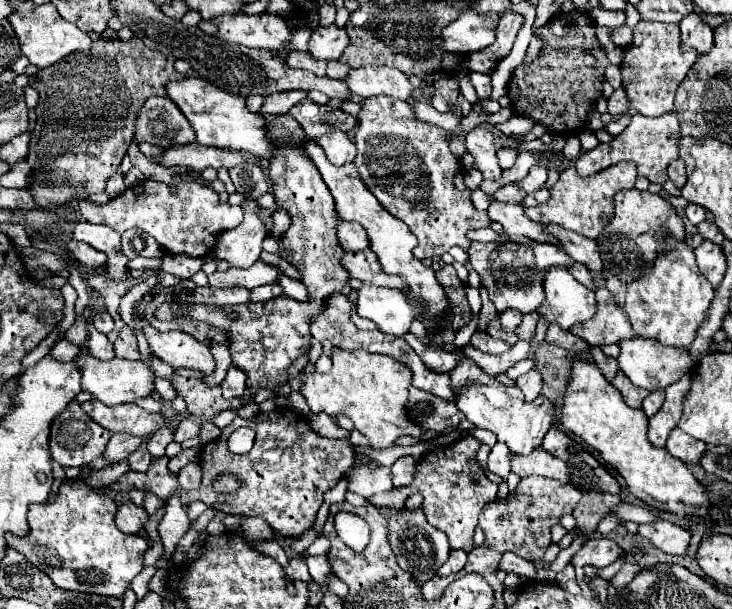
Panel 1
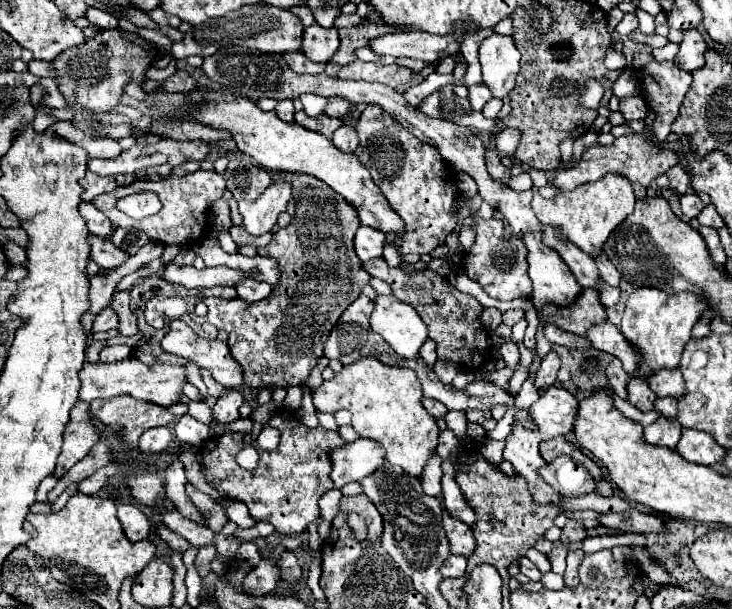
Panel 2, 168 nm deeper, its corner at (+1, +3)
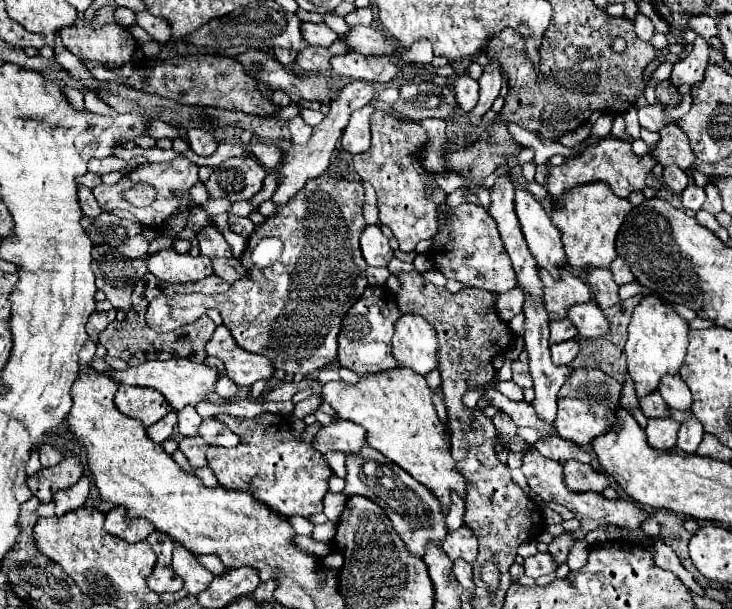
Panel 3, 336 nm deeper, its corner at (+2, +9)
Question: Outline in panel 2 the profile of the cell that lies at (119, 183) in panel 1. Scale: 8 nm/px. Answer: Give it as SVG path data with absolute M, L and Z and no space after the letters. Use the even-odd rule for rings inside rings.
M87 172L87 176L79 182L85 190L83 190L83 200L93 200L97 194L105 194L117 188L117 182L113 176L97 176L93 172Z

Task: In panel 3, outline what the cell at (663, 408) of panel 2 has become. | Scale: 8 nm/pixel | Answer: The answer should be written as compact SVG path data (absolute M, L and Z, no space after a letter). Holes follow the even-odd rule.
M684 410L684 422L680 424L680 430L678 430L678 442L676 446L688 454L694 454L696 452L696 446L700 444L700 438L704 434L704 428L700 426L700 422L696 422L694 414L690 410Z

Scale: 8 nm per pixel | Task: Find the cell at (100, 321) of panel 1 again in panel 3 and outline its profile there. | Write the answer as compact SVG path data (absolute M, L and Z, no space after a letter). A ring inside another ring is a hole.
M108 310L108 312L92 312L92 316L88 318L88 324L86 324L86 332L90 336L96 336L100 334L112 320L116 318L116 310Z

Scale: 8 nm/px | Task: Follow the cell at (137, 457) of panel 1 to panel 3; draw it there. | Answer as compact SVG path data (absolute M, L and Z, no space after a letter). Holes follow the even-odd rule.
M172 410L170 414L166 414L162 420L158 420L156 424L148 426L148 438L154 440L156 444L162 444L166 440L172 438L172 432L174 432L174 426L176 426L176 412Z

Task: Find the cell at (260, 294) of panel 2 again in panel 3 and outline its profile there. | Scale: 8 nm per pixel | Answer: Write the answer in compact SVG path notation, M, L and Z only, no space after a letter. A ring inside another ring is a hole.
M216 258L212 264L214 264L214 274L228 280L228 282L250 278L248 268L244 268L242 262L236 258Z

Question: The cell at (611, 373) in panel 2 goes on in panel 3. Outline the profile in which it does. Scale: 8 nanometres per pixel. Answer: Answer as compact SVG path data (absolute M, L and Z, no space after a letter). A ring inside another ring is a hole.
M628 374L624 376L626 380L624 380L624 384L622 384L622 394L620 394L620 404L626 408L626 410L630 410L630 414L638 420L638 424L644 428L646 426L646 418L642 416L642 412L640 412L640 406L638 406L638 398L636 398L636 390L634 390L634 386L632 386L632 380L628 378Z

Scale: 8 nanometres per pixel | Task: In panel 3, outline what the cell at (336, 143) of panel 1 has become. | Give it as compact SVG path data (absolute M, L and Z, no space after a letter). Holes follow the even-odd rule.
M368 104L356 112L352 112L348 126L342 132L342 148L350 154L358 154L368 150L370 146L370 114L374 108Z

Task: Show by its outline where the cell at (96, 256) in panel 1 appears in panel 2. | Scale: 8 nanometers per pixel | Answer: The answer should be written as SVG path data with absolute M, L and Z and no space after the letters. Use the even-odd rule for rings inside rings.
M91 234L89 242L91 242L91 260L95 260L103 270L113 270L129 258L129 254L119 250L111 240L101 240L99 236Z

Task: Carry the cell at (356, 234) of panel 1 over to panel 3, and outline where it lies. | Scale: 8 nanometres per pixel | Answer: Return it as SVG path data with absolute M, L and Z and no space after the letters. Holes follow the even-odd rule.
M366 226L362 230L360 248L362 248L364 260L368 262L368 266L386 266L394 254L380 226Z

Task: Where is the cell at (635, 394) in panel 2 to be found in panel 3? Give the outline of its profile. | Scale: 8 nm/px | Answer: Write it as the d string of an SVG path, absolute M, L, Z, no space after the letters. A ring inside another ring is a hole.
M658 392L646 394L640 398L640 410L644 412L646 418L662 418L668 416L668 406L664 404L664 400L660 398Z

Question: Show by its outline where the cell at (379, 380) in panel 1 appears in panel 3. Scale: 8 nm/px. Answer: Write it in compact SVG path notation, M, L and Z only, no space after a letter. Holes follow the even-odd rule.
M394 368L380 374L366 374L356 384L344 380L326 382L322 386L322 400L328 402L342 420L364 426L368 444L412 474L418 482L424 482L424 486L440 498L444 512L448 512L450 506L450 490L456 490L460 496L466 494L466 480L454 468L450 448L444 442L444 426L436 416L432 390L424 376L410 368Z

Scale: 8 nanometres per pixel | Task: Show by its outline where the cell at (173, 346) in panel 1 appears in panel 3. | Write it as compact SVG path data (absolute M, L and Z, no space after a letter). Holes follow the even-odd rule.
M218 326L214 336L206 342L206 354L214 356L224 362L226 376L234 380L234 384L250 388L256 380L268 380L272 378L274 366L266 358L260 358L258 354L250 354L242 350L234 338L230 336L230 330L226 326Z

